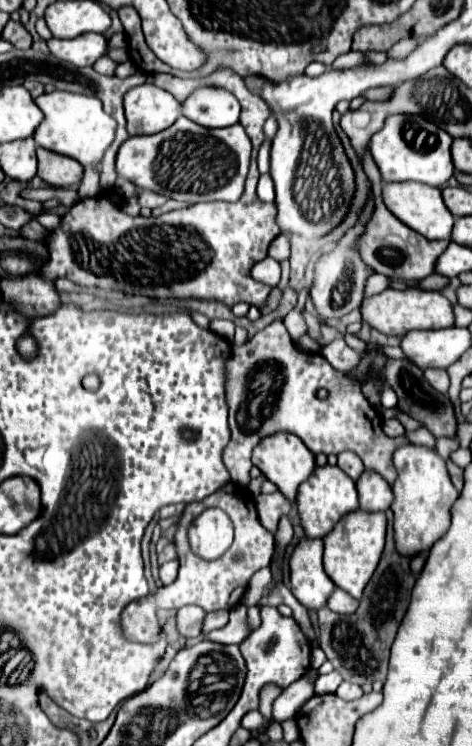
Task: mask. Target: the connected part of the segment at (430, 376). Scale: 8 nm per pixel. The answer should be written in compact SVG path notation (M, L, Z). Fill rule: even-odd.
M426 369L424 371L426 379L430 381L430 385L434 385L434 389L446 393L448 387L450 387L450 377L448 377L448 371L446 369Z

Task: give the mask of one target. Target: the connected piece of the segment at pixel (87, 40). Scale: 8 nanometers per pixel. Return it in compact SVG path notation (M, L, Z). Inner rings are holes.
M84 33L76 39L50 39L48 49L54 57L74 67L94 65L108 49L108 41L100 33Z

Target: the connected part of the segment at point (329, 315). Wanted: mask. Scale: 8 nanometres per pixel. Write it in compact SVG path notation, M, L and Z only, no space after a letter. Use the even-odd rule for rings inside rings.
M370 199L368 205L366 205L366 209L364 209L364 215L362 215L360 223L358 223L354 229L350 229L350 231L338 241L338 247L336 247L332 253L322 255L320 261L316 263L316 275L314 275L314 283L312 283L312 289L310 289L310 297L312 297L312 303L314 303L314 309L316 309L318 317L320 317L322 321L340 319L340 317L344 317L346 313L350 313L352 309L358 309L360 303L362 303L364 281L366 281L366 277L370 277L374 271L372 271L366 263L362 263L362 259L358 257L358 253L352 251L352 247L354 247L354 241L358 239L358 235L362 233L364 225L366 225L366 221L368 221L368 217L370 217L370 213L372 213L372 209L374 209L374 201ZM344 277L350 277L350 293L348 293L348 297L344 299L344 303L338 305L338 303L334 301L332 293L336 291L336 287L340 285L340 281L342 281Z

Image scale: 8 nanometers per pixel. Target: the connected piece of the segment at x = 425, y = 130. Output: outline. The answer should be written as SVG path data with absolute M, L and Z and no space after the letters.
M390 115L384 127L372 135L370 153L382 173L384 181L418 181L432 187L440 187L454 173L450 157L452 137L436 123L422 115Z

